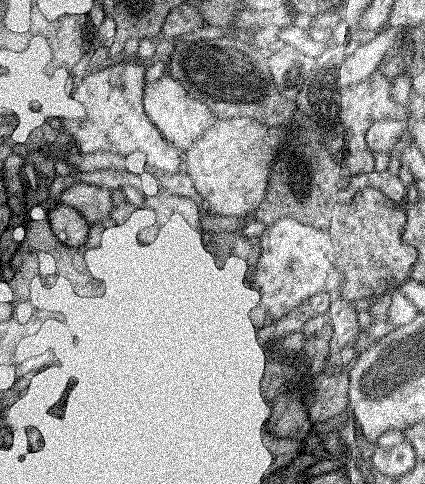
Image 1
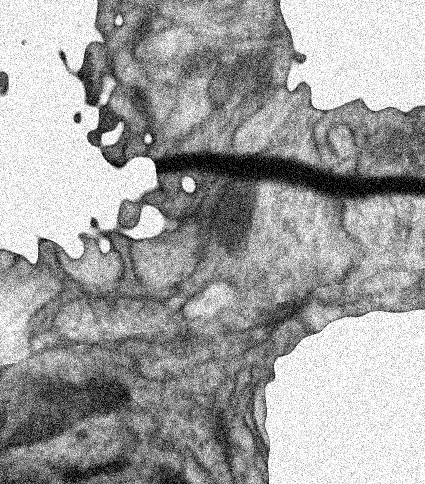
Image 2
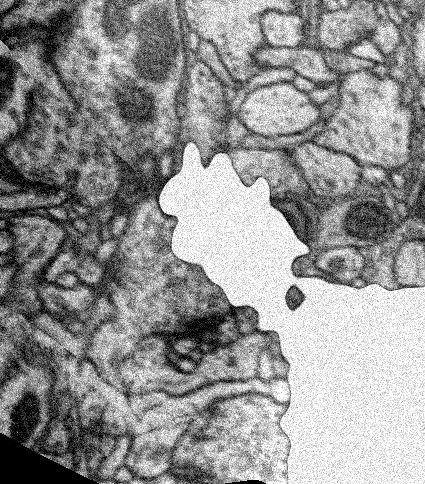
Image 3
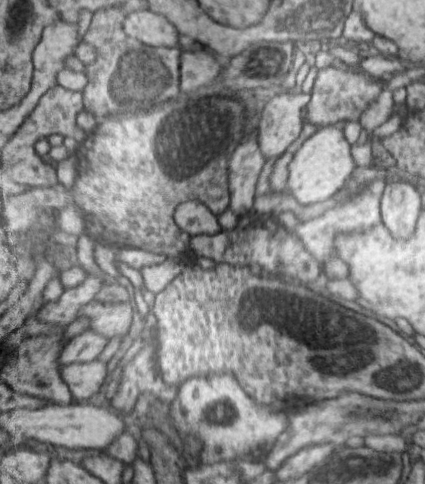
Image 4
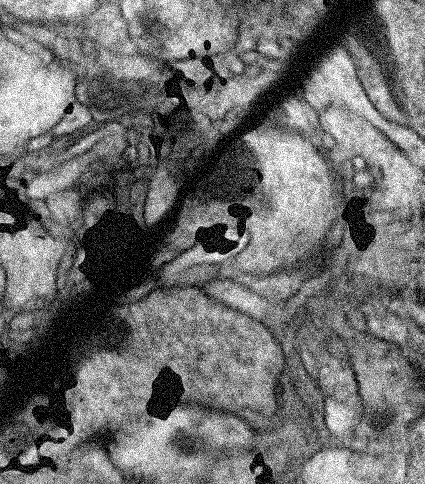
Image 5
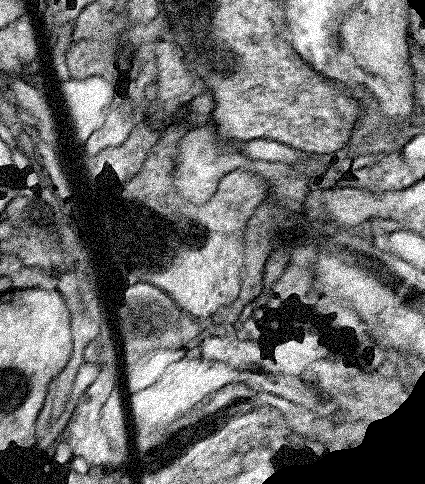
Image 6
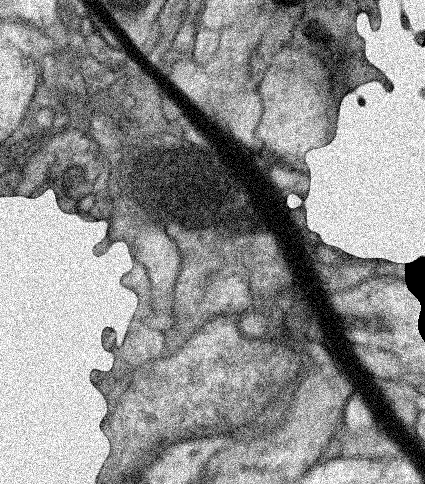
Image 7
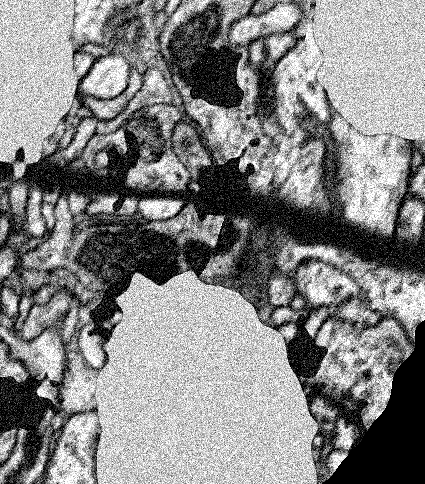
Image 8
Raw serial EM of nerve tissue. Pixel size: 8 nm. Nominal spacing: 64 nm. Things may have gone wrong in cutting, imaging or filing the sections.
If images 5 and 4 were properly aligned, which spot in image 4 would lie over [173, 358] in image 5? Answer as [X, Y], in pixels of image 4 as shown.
[216, 327]

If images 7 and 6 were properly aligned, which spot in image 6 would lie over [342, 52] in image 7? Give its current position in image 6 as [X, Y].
[161, 466]

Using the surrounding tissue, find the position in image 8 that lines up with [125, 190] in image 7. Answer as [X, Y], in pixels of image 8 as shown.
[95, 221]

